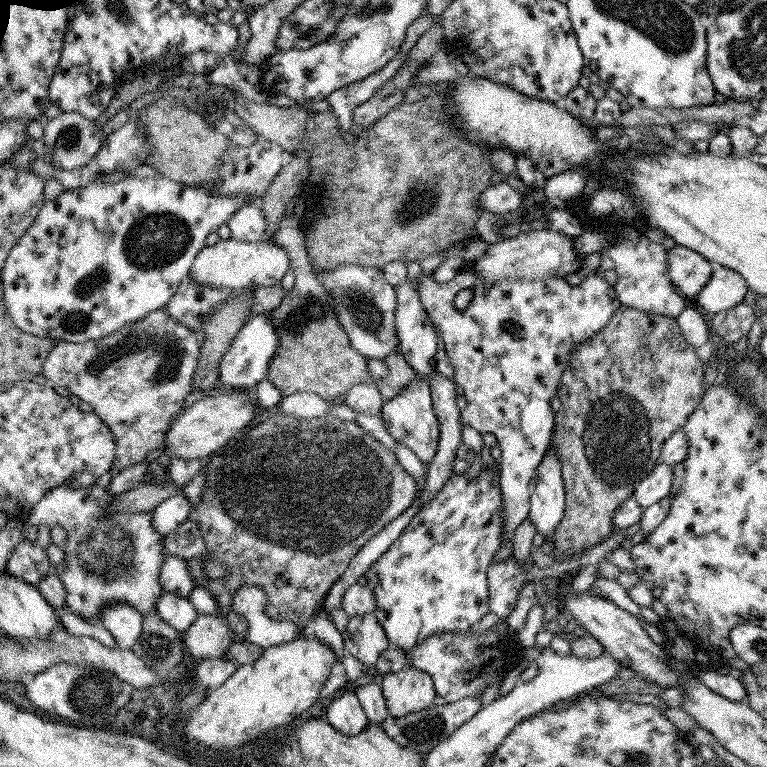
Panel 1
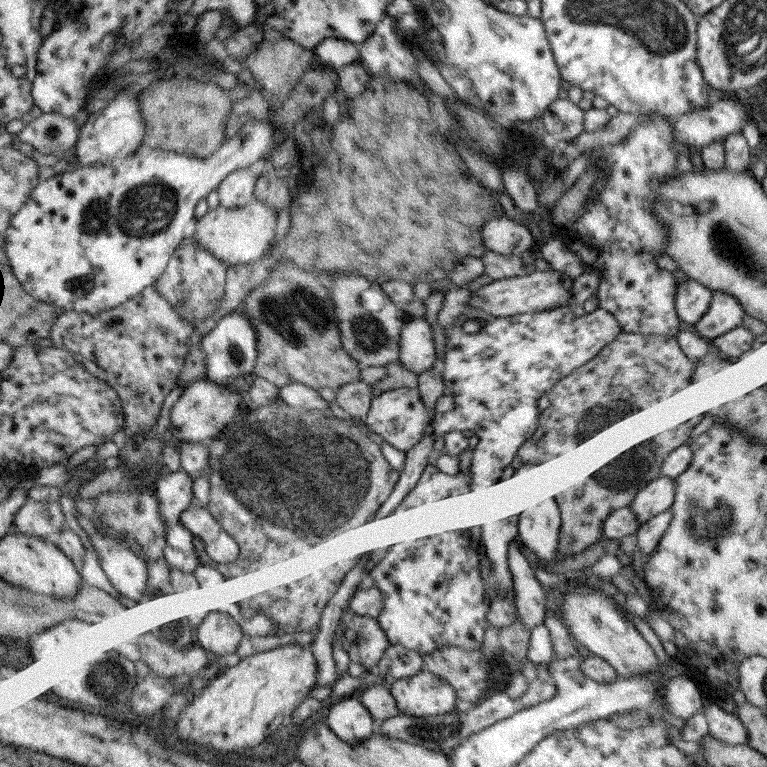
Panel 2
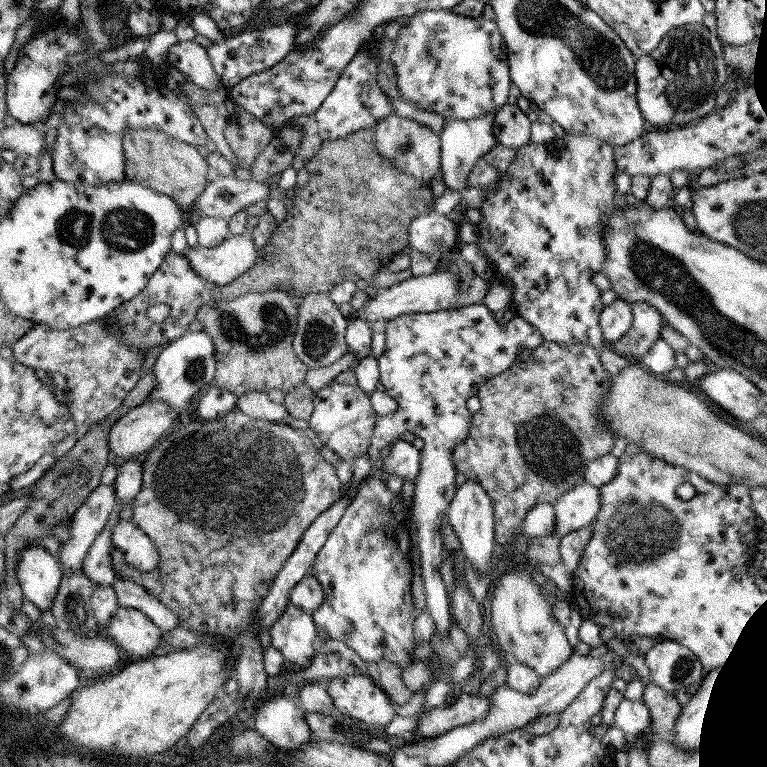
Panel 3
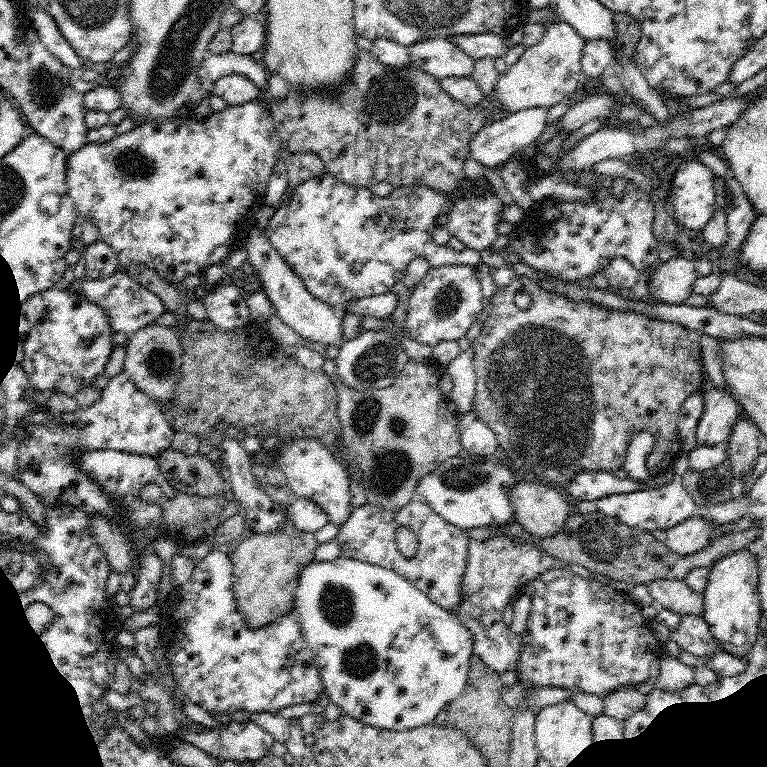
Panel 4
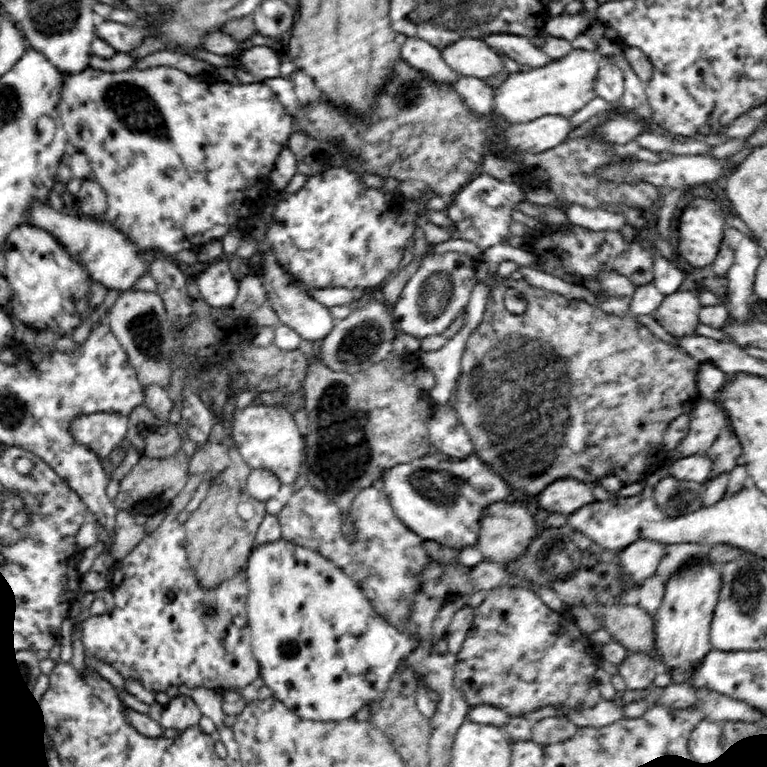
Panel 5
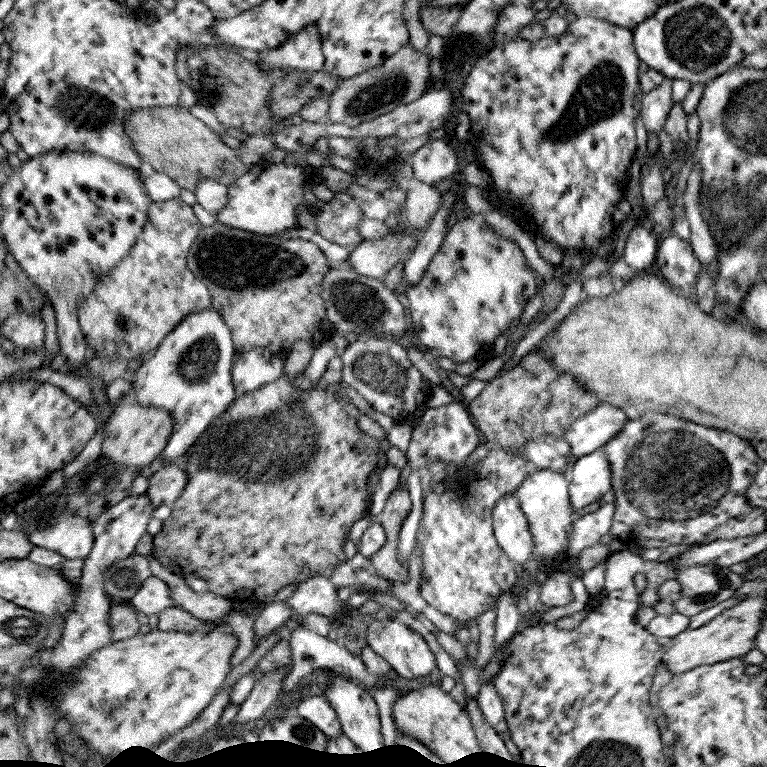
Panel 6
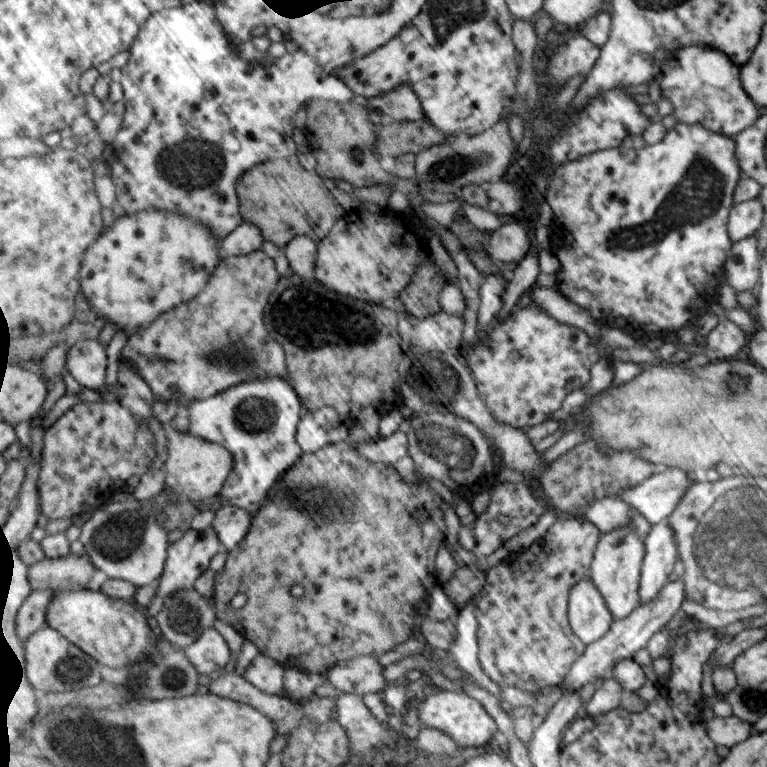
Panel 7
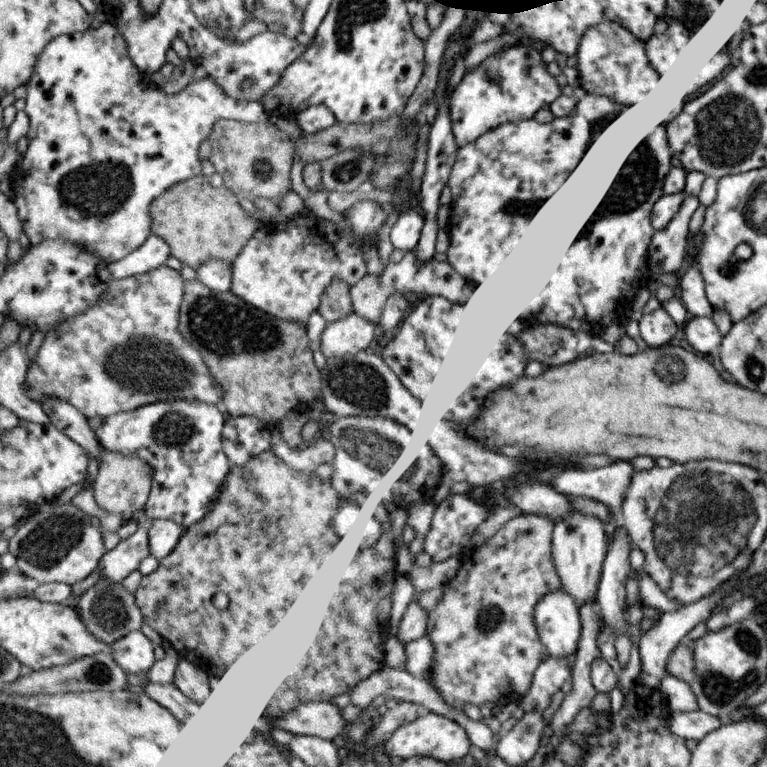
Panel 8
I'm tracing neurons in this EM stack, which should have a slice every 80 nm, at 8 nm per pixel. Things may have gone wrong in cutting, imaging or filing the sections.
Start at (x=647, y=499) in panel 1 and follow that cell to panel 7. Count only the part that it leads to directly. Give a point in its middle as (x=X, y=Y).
(x=662, y=552)

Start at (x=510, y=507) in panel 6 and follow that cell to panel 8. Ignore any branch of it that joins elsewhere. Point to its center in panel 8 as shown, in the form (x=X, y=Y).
(x=557, y=624)

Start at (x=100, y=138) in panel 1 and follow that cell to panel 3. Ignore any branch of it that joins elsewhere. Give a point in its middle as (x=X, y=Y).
(x=26, y=140)

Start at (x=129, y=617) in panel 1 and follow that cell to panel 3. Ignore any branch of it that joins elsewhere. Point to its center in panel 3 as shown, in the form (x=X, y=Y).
(x=39, y=576)

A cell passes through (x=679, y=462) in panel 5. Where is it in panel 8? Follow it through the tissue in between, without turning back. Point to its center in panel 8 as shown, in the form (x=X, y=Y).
(x=136, y=653)

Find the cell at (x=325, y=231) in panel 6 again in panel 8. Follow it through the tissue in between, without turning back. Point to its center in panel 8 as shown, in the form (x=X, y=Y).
(x=336, y=304)

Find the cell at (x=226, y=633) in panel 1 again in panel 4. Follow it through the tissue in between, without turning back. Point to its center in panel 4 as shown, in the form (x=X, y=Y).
(x=721, y=410)

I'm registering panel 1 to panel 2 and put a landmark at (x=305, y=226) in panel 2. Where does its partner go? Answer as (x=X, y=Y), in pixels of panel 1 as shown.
(x=318, y=243)

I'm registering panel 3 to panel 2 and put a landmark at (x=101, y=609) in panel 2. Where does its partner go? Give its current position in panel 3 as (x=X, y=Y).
(x=12, y=618)

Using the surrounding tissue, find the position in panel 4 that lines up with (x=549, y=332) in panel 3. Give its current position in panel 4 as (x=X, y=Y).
(x=271, y=150)

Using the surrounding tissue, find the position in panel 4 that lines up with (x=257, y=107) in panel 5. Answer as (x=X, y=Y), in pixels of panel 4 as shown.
(x=242, y=130)

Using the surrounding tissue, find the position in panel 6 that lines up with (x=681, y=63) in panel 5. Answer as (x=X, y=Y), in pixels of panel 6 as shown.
(x=568, y=662)

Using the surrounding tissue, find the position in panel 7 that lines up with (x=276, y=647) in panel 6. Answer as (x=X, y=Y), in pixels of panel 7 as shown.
(x=327, y=727)

